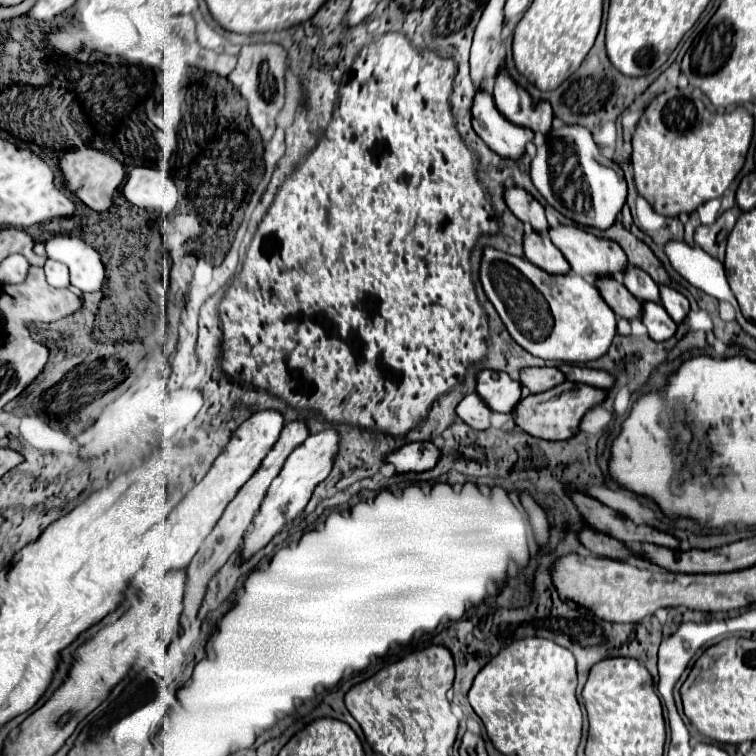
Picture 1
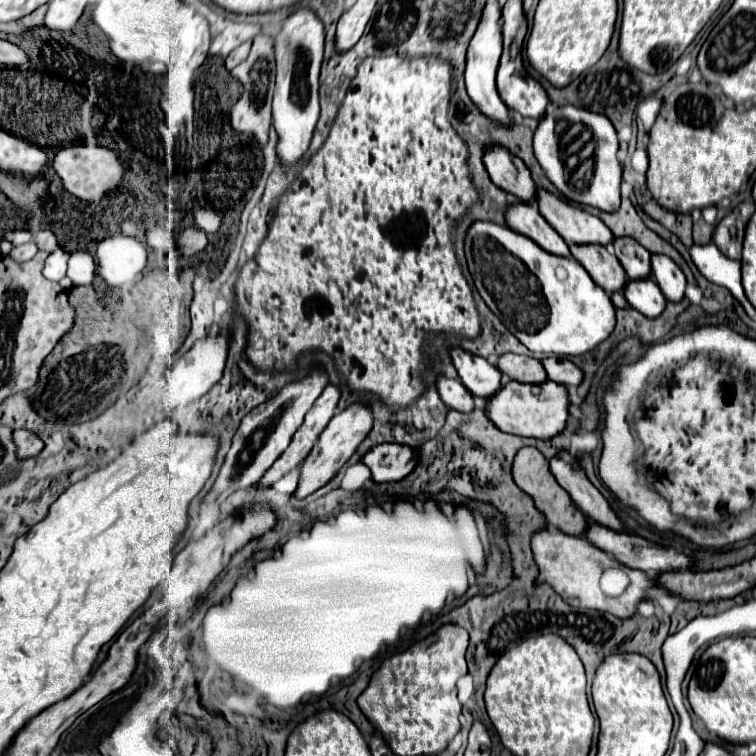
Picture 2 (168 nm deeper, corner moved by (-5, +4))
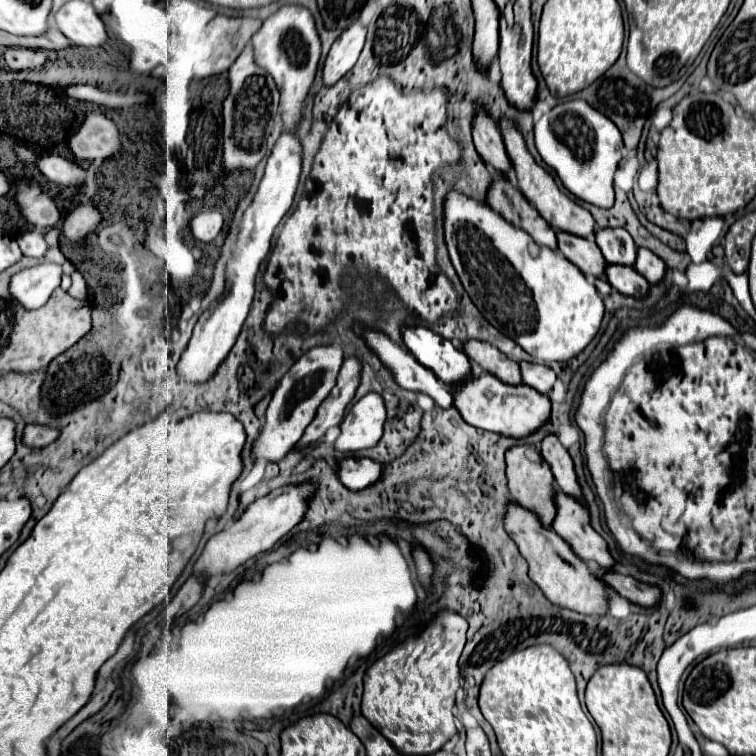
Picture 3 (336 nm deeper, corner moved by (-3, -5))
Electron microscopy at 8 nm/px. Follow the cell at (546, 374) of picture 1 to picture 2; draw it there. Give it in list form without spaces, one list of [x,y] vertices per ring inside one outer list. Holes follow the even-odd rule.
[[[505,354],[499,358],[499,370],[517,382],[525,384],[543,384],[547,382],[547,372],[543,364],[529,356],[517,356],[517,354]]]

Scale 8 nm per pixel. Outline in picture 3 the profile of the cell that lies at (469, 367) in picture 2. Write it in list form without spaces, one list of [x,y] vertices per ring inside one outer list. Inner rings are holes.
[[[401,325],[401,337],[413,357],[429,367],[445,385],[455,385],[471,375],[471,363],[467,355],[453,347],[451,341],[433,333],[429,327]]]

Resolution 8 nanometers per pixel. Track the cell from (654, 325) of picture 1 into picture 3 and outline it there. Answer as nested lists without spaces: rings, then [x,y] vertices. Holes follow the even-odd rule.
[[[607,265],[605,275],[611,287],[625,295],[643,297],[649,289],[647,279],[643,279],[643,275],[639,275],[633,267],[627,267],[627,265]]]

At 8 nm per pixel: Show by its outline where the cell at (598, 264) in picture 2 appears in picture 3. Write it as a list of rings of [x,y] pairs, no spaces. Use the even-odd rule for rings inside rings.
[[[559,231],[557,233],[557,247],[587,277],[595,279],[605,271],[607,263],[605,263],[605,259],[603,259],[593,237],[583,239],[583,237],[577,237],[577,235],[569,235],[567,231]]]

